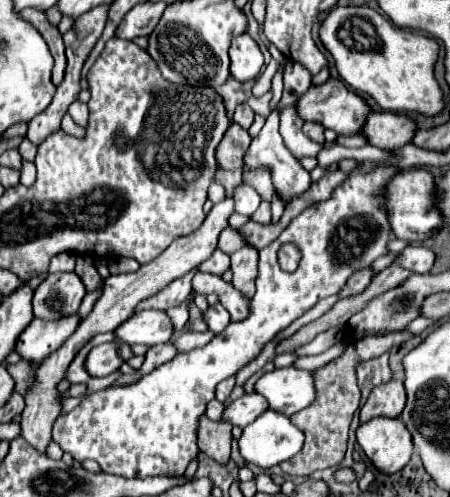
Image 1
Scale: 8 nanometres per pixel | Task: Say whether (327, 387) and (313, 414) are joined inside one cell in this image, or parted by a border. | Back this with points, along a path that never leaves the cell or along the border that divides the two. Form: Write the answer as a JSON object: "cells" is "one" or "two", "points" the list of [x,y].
{"cells":"one","points":[[323,403]]}

